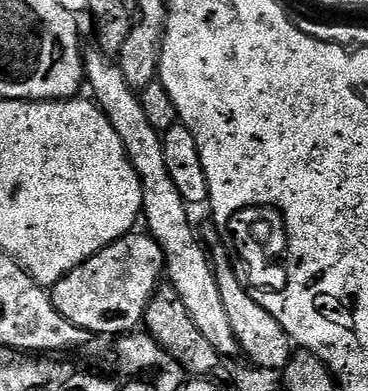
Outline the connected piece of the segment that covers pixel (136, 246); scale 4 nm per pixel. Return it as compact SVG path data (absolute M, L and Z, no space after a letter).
M139 234L124 235L116 243L109 244L50 288L51 300L61 317L95 337L126 335L144 322L146 309L160 290L159 279L161 283L165 264L157 241L150 234Z

